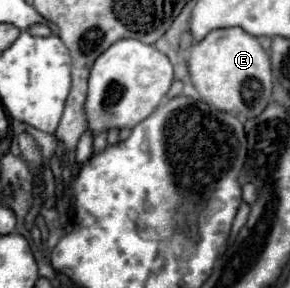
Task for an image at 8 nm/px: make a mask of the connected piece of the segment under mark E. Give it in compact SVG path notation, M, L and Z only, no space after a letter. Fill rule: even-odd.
M243 28L213 30L201 42L193 44L189 56L189 74L201 100L213 108L219 108L221 112L239 114L251 120L259 116L259 112L263 112L273 100L271 58L261 48L259 40L247 34Z

